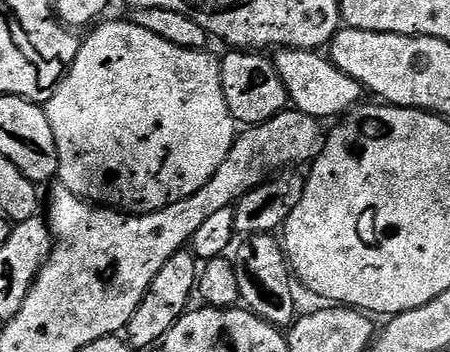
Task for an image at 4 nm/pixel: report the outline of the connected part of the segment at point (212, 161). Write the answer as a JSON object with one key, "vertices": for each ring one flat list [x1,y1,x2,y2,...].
{"vertices":[[125,21,121,31,84,36,75,61,44,104,51,133,55,133,60,174,81,179,80,190,86,196,129,213,158,211,203,189,239,134,223,97,218,56,209,54,208,50,179,49,131,21]]}

